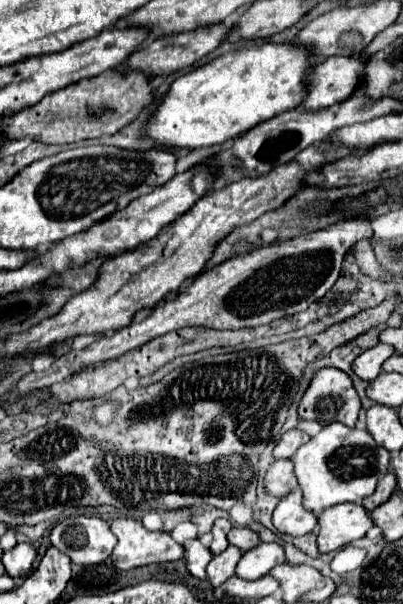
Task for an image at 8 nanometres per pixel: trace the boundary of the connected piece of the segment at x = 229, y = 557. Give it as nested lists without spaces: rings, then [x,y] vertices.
[[[229,546],[225,552],[213,556],[213,560],[207,566],[209,582],[217,588],[227,578],[231,578],[235,574],[235,566],[241,560],[241,556],[243,556],[243,550],[237,550],[237,546]]]

